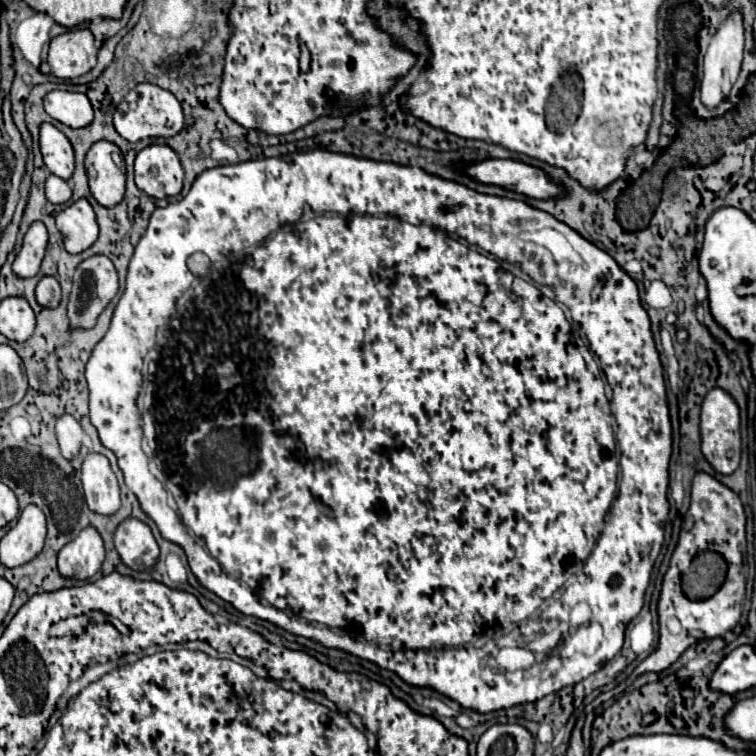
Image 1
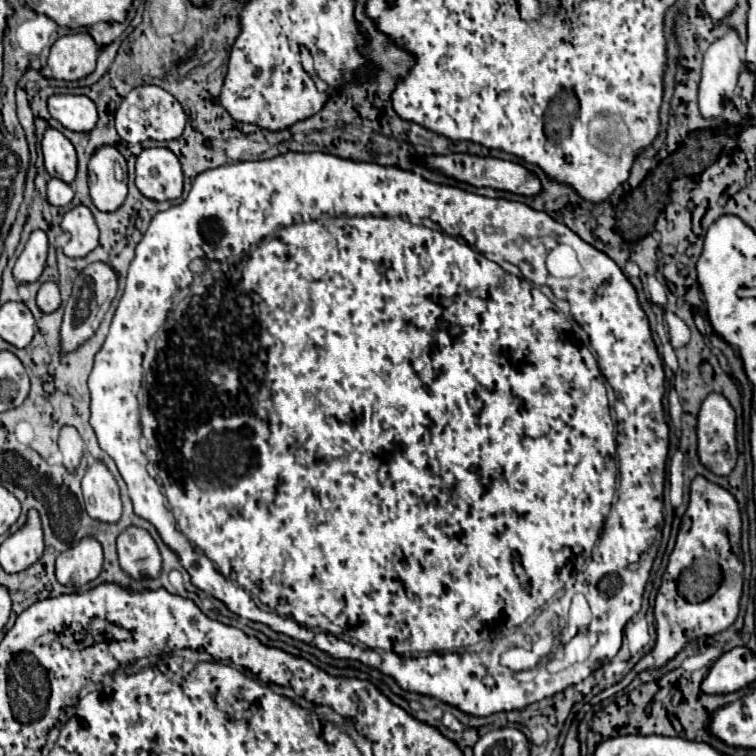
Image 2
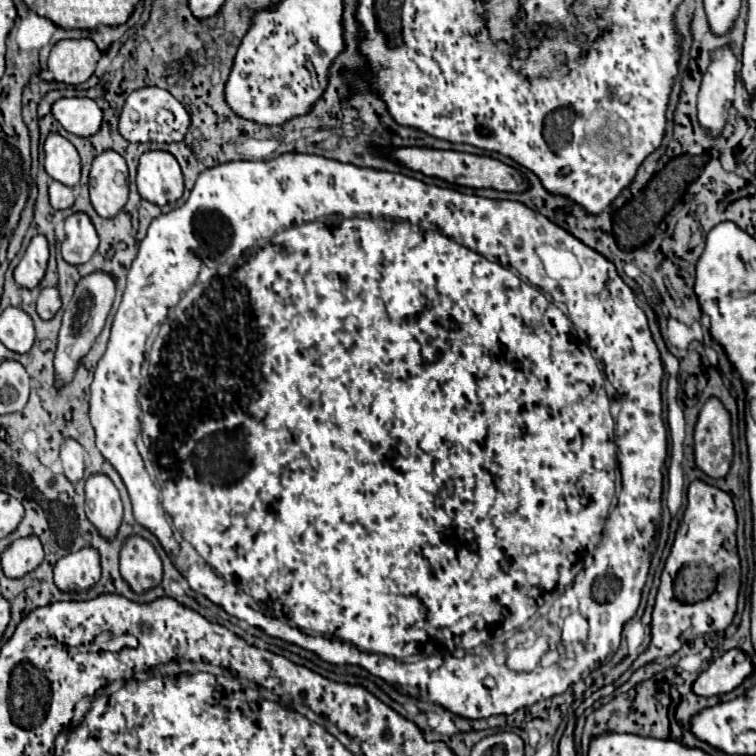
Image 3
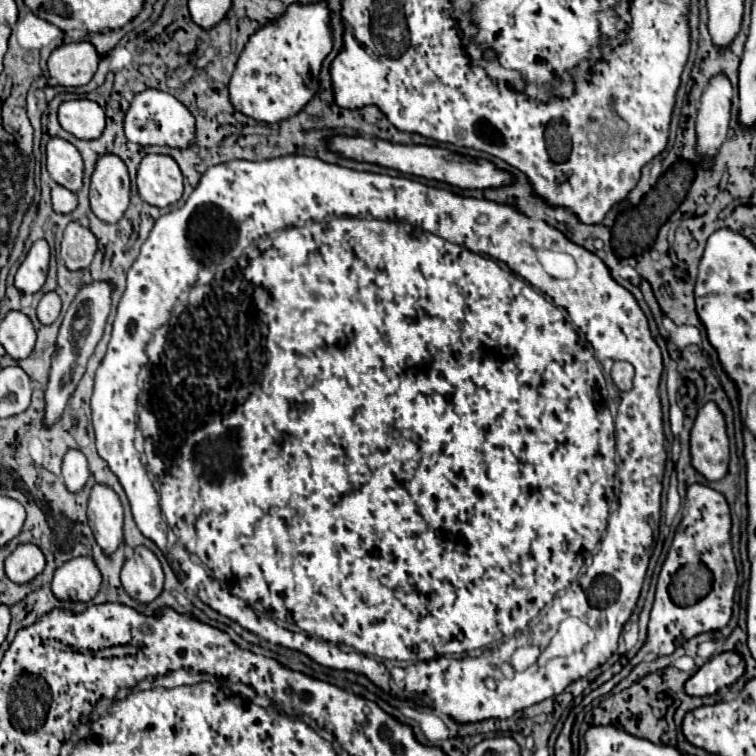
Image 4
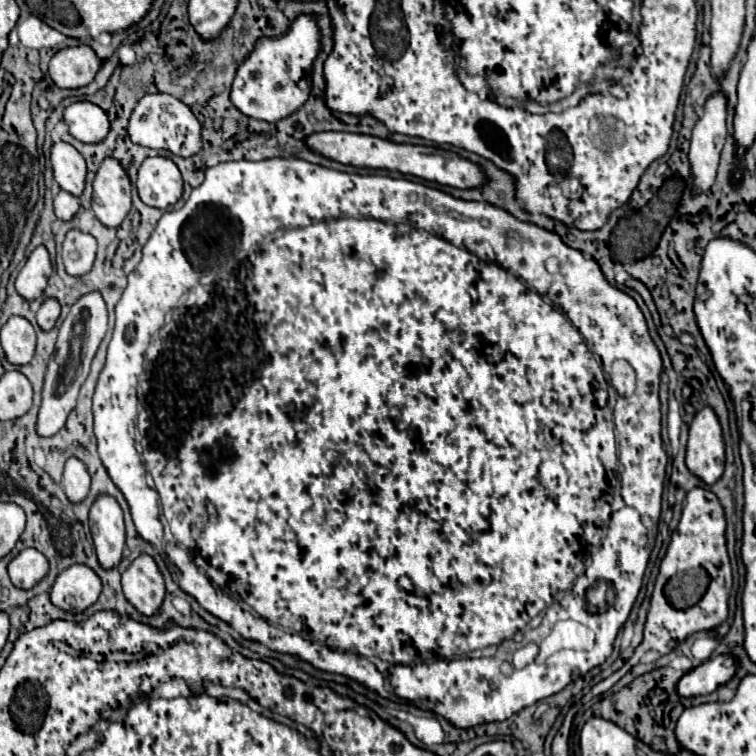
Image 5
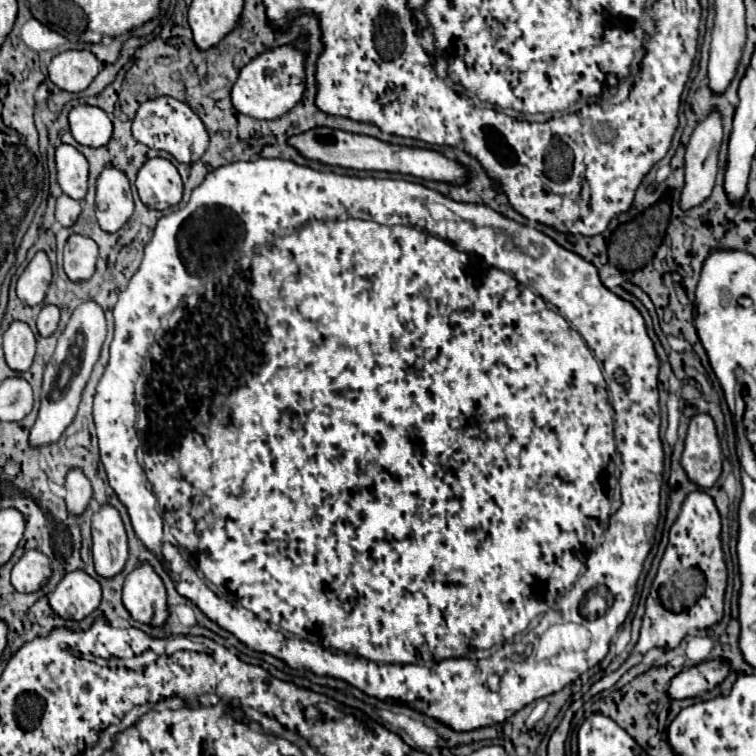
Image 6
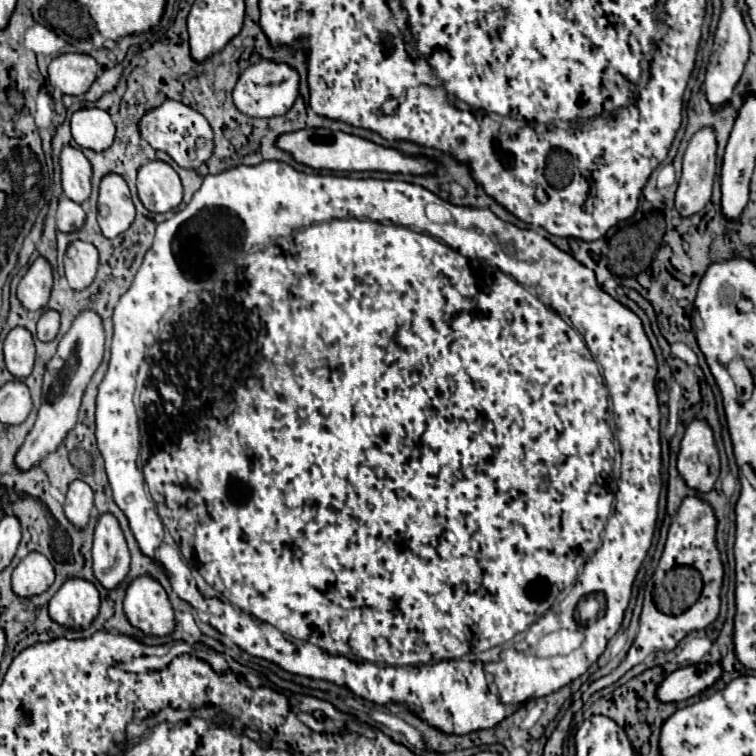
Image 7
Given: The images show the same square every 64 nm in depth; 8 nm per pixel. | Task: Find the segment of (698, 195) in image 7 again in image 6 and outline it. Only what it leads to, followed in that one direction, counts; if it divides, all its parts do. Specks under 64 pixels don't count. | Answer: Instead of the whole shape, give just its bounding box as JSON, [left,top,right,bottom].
[680,112,722,210]

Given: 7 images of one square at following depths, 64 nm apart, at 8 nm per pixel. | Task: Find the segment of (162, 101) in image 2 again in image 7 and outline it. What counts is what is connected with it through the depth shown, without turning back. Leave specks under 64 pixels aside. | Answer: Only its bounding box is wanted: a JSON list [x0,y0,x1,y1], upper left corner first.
[140,100,214,170]

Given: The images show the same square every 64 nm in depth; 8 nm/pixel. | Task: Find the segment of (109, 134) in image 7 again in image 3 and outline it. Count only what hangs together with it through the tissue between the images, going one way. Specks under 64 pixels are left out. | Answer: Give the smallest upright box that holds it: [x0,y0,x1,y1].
[52,98,102,138]

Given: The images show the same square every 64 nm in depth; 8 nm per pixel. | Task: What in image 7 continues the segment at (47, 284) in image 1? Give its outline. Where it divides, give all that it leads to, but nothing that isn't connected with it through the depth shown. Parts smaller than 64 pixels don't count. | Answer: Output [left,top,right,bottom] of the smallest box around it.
[38,310,60,342]

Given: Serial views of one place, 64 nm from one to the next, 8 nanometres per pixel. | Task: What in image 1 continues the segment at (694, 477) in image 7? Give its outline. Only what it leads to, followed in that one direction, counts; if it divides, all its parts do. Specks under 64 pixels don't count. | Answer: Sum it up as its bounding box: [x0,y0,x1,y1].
[700,388,740,474]

